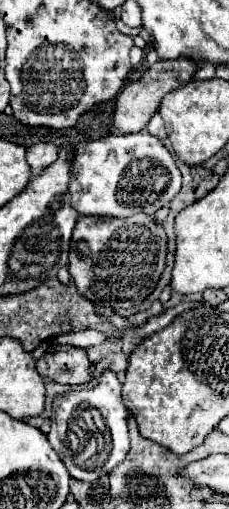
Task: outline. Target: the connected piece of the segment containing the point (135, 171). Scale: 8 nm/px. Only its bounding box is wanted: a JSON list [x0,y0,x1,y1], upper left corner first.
[70,131,182,217]

